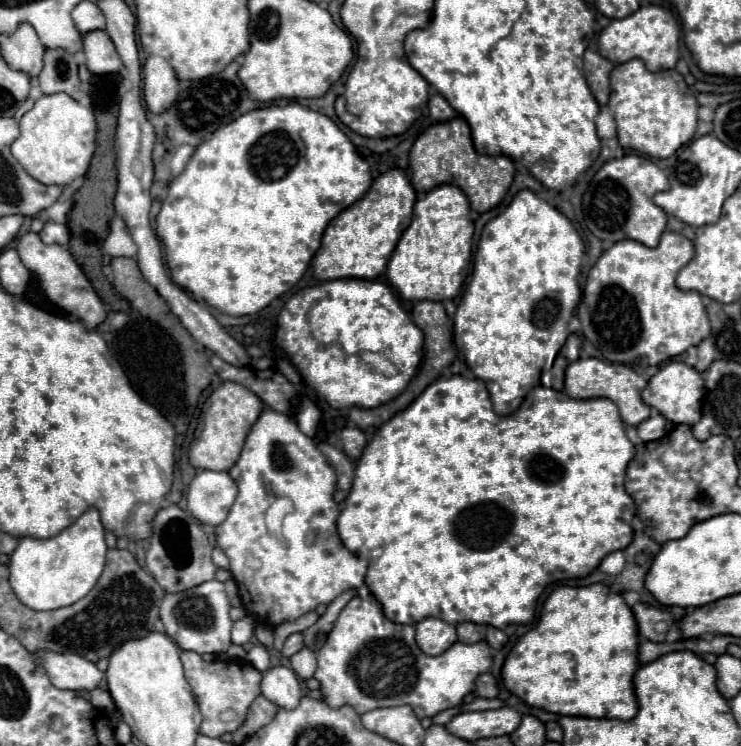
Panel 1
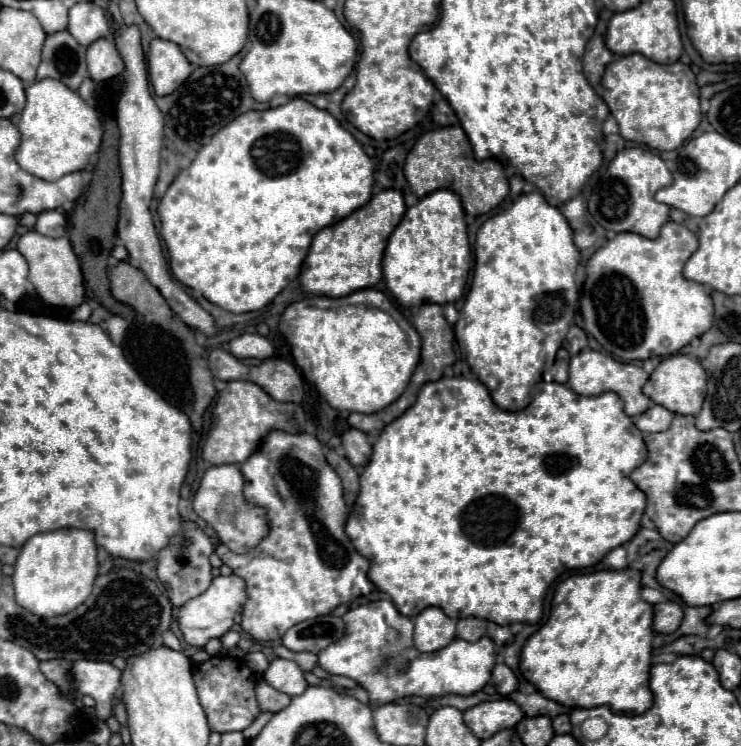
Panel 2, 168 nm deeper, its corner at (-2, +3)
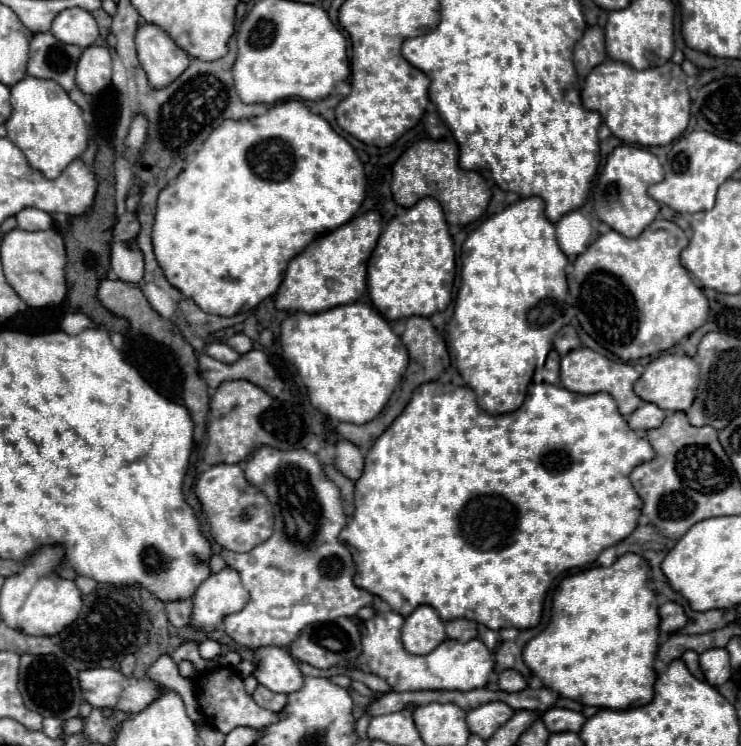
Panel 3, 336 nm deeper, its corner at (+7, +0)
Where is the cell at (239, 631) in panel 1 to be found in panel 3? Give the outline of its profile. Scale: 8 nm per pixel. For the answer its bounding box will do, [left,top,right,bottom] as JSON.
[200,639,220,661]

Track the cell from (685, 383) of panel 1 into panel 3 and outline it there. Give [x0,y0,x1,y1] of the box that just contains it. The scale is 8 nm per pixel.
[634,353,700,411]

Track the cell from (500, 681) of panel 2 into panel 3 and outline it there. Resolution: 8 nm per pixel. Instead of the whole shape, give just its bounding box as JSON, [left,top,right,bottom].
[498,671,526,693]

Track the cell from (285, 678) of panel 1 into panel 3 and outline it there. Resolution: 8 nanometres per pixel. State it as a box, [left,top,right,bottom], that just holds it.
[254,647,304,693]

